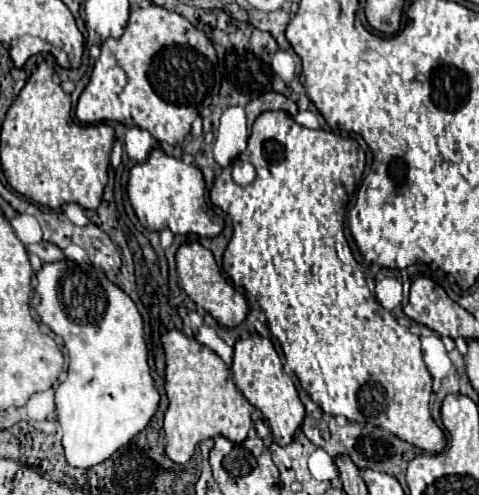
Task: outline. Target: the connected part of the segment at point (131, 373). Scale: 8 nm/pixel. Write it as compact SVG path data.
M71 259L55 263L43 263L37 273L37 287L31 297L31 307L37 311L41 321L65 341L69 351L67 379L55 389L57 421L63 433L63 449L67 463L79 469L89 469L109 459L121 445L129 443L157 411L159 393L153 385L151 367L147 363L147 345L143 337L143 319L131 303L131 297L107 279L99 267L79 265Z

